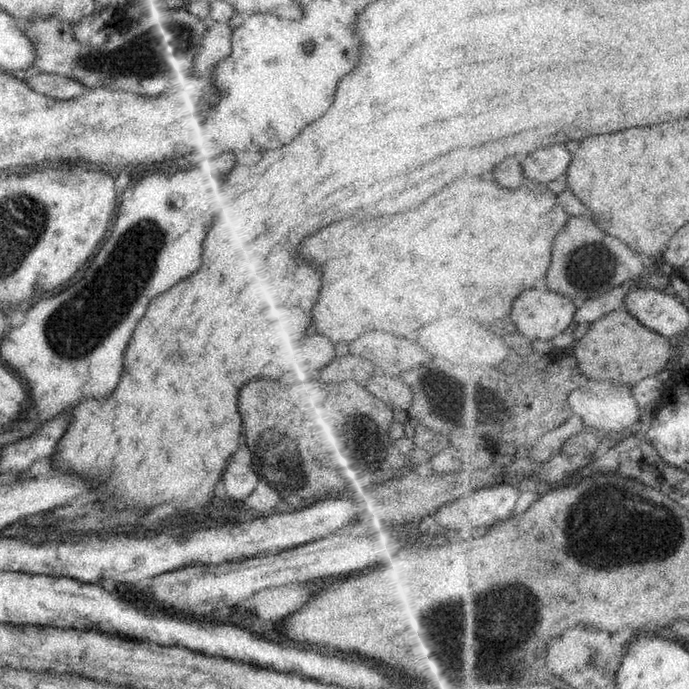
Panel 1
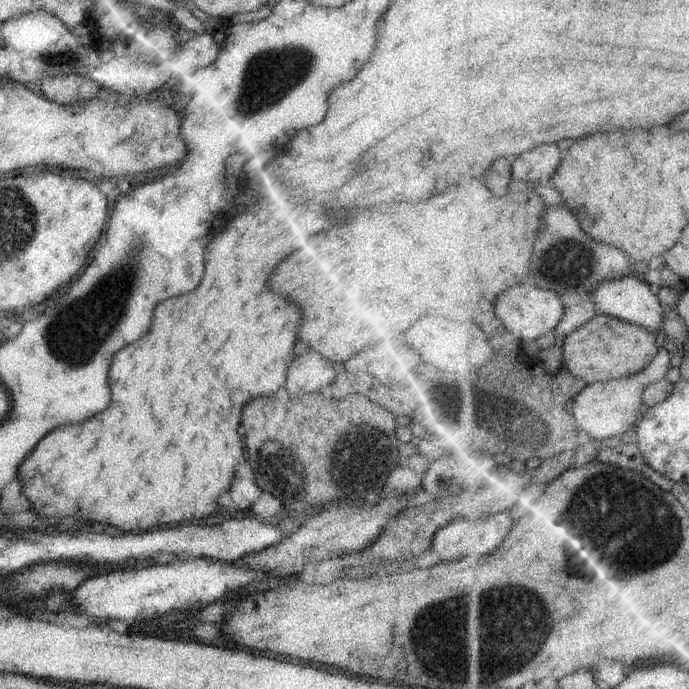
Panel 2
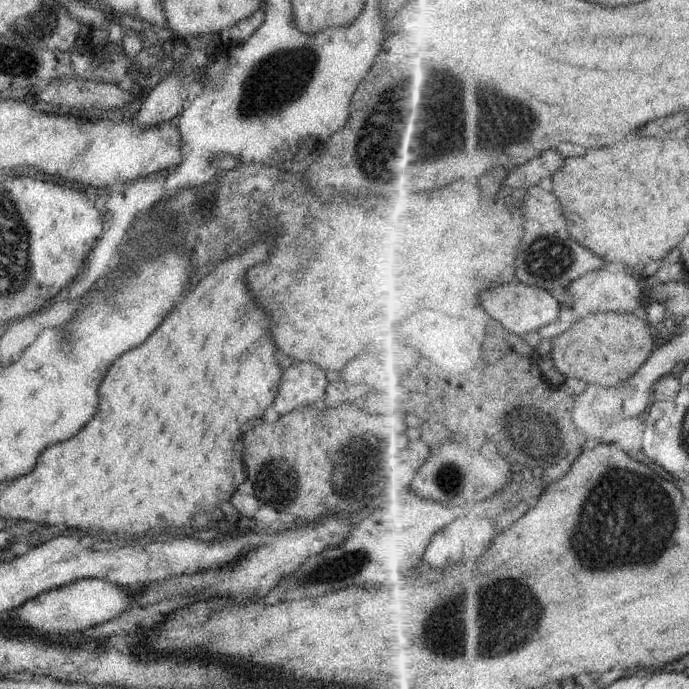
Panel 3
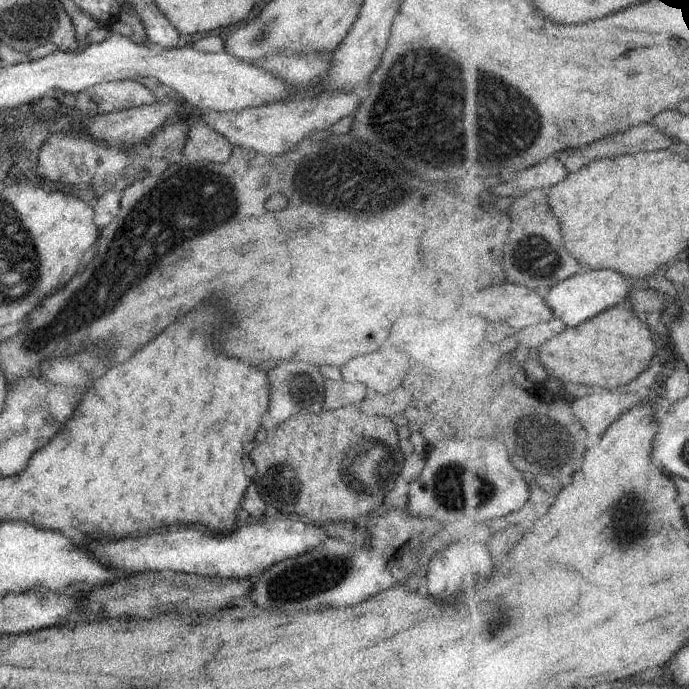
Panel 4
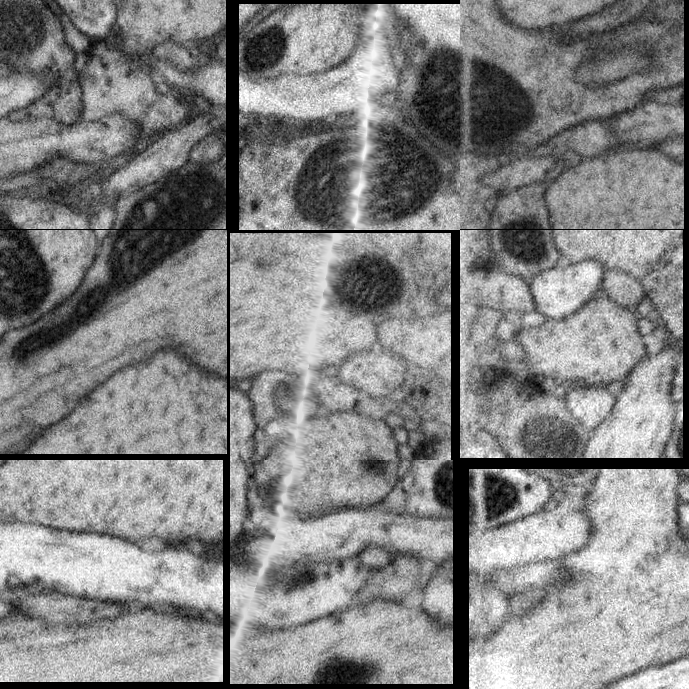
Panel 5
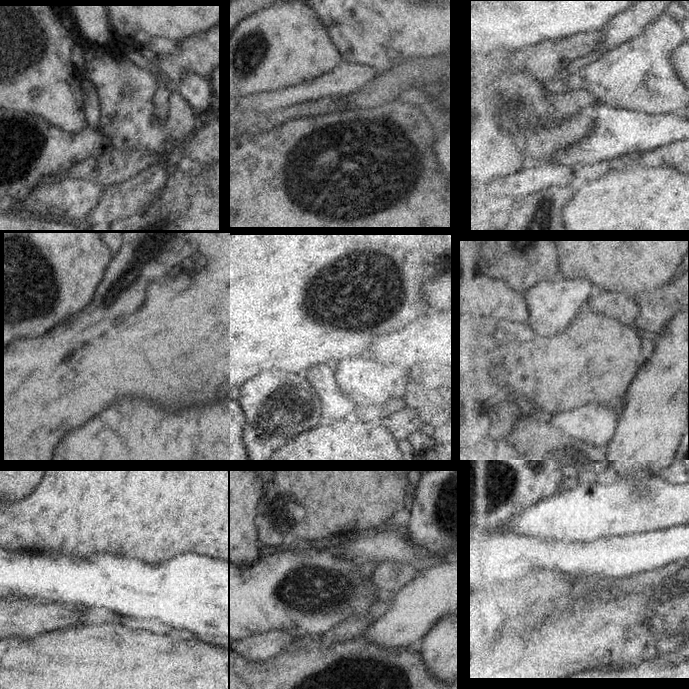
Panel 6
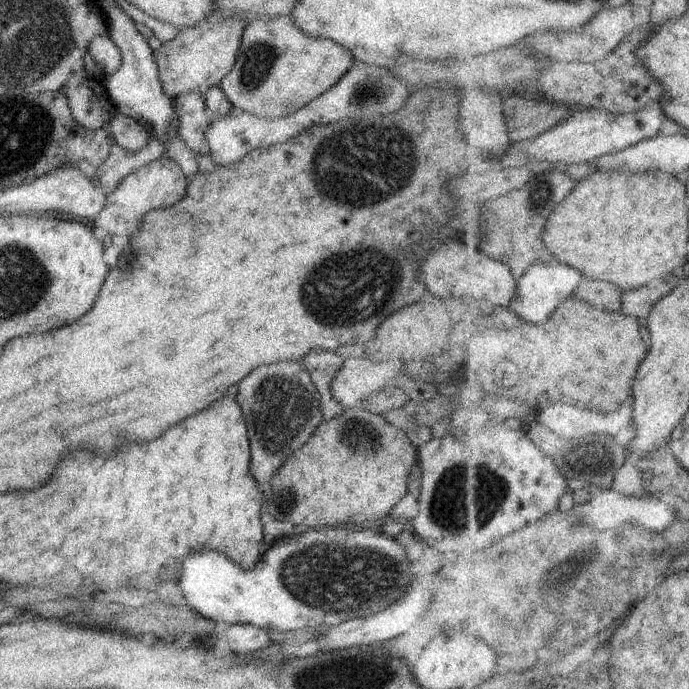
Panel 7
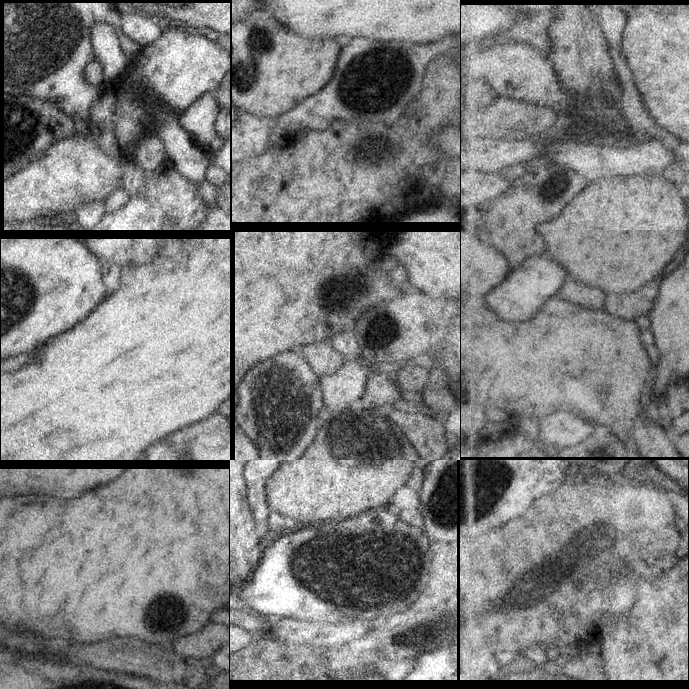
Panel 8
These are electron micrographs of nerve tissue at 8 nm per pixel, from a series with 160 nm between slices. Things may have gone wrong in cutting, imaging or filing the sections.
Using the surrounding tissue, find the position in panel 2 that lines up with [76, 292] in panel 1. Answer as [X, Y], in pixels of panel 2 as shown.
[77, 291]

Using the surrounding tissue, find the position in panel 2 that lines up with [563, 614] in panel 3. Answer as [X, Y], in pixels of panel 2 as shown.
[566, 622]

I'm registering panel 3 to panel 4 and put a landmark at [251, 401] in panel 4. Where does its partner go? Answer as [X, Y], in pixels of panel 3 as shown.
[251, 406]

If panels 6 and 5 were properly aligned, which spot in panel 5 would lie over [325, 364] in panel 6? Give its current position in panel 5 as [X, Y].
[323, 358]

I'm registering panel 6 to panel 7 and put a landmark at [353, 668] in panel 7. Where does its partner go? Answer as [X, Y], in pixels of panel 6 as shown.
[350, 679]

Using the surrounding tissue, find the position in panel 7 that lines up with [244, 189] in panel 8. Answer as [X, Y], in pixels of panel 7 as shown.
[243, 197]

